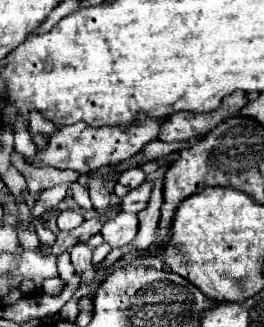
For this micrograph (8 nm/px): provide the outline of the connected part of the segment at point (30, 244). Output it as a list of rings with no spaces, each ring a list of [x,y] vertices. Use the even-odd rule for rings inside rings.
[[[17,226],[17,234],[21,245],[26,249],[37,249],[40,246],[39,238],[35,232],[23,230]]]

